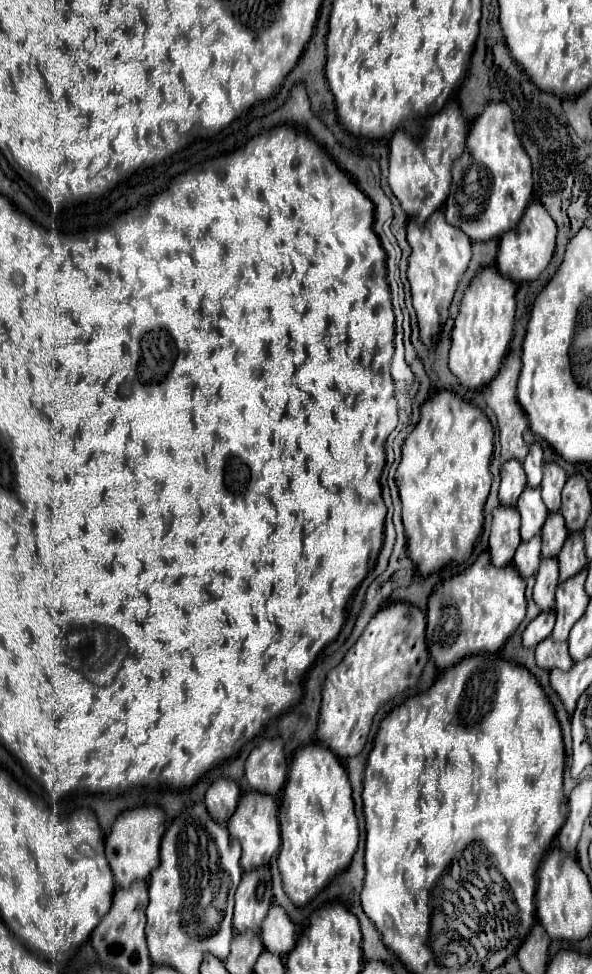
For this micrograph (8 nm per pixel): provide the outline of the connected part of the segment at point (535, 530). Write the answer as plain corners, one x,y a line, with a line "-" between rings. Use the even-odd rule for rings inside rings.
526,486
526,490
522,492
522,498
516,504
520,516
522,516
522,540
530,540
536,534
540,534
546,518
548,518
548,510
542,502
540,496
540,488
530,488

